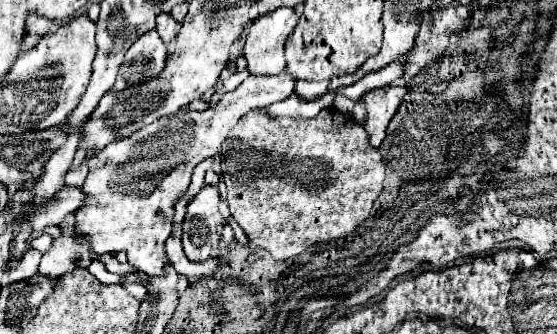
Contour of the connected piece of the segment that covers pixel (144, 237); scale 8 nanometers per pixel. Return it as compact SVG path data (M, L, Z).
M286 69L280 75L272 75L272 77L250 75L236 91L226 93L214 107L208 107L204 111L192 111L184 107L180 109L180 113L174 113L172 117L160 117L160 121L154 121L138 129L130 137L124 137L106 145L100 153L96 153L88 161L90 171L82 185L86 201L76 211L76 223L74 223L76 237L86 239L90 249L98 255L104 255L104 253L116 255L118 251L126 251L130 265L138 267L140 271L148 275L164 275L164 267L168 263L164 243L172 233L174 205L178 203L180 195L188 191L194 167L200 161L220 151L220 145L228 137L228 131L240 121L242 115L246 115L252 109L262 109L276 101L284 101L286 97L292 95L294 85L296 85L296 79Z

